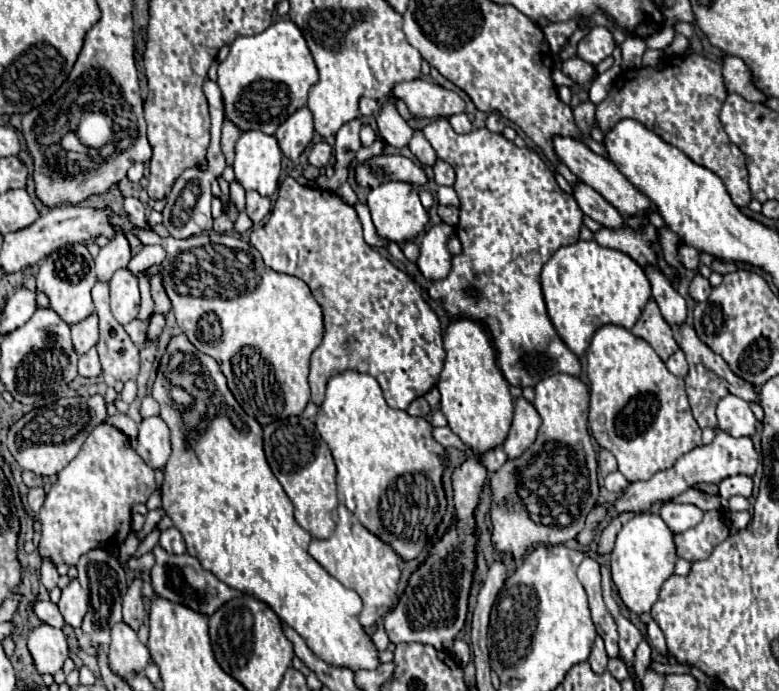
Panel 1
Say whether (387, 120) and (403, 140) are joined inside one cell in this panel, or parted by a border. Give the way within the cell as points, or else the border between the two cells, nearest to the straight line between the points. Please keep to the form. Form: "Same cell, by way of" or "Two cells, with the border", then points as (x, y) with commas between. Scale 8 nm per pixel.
Same cell, by way of (403, 139)

